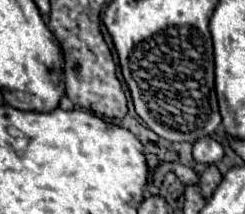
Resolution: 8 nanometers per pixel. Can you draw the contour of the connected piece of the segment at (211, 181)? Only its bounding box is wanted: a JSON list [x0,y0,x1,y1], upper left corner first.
[200,164,222,198]

